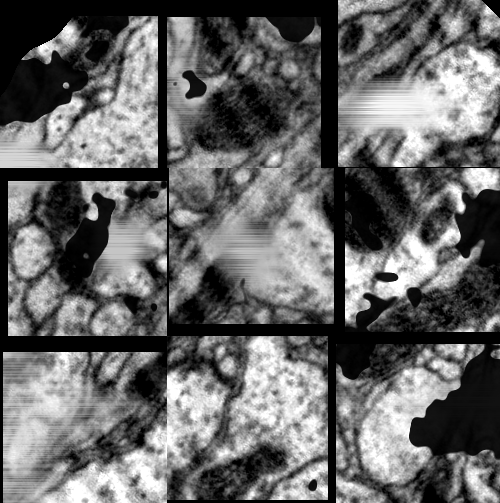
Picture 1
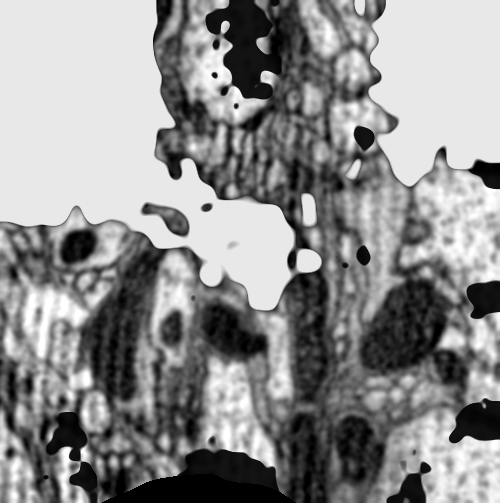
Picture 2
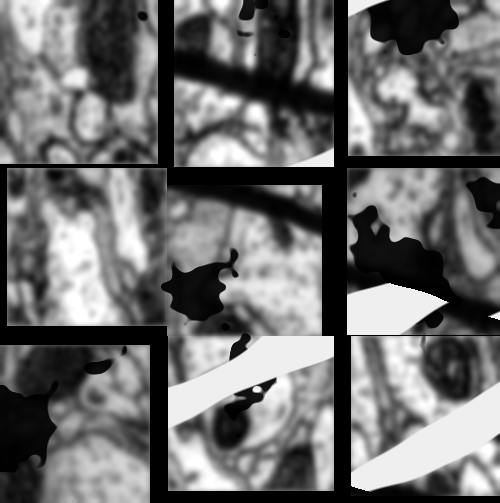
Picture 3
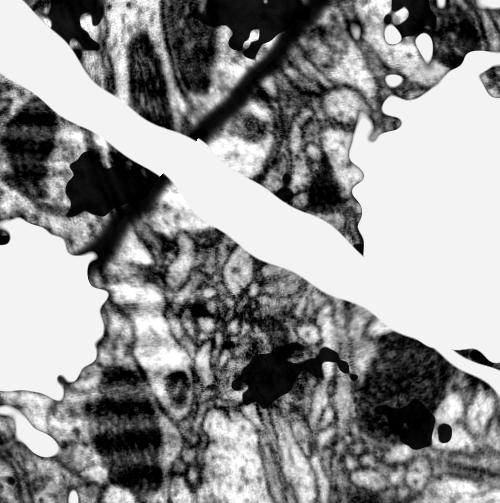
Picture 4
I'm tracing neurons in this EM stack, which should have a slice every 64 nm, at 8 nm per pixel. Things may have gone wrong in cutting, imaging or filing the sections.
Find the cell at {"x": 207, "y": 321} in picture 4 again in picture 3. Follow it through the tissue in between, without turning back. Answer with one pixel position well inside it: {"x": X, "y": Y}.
{"x": 400, "y": 87}

